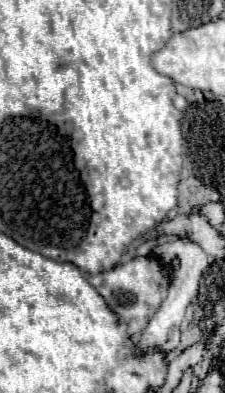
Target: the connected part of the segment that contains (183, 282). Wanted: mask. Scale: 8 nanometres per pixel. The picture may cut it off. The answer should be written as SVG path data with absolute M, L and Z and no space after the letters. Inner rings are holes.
M184 236L176 238L176 242L166 242L166 244L158 246L156 250L170 250L170 254L176 254L178 260L180 260L180 270L176 270L172 274L172 282L170 282L168 296L162 302L160 310L156 312L156 316L146 326L146 330L142 332L142 336L138 340L138 350L162 348L164 352L172 352L172 350L176 350L180 346L180 324L182 324L182 318L186 314L186 308L188 308L190 300L196 298L196 294L198 294L200 276L202 276L204 268L208 268L208 256L206 256L206 252L196 242L190 242Z

